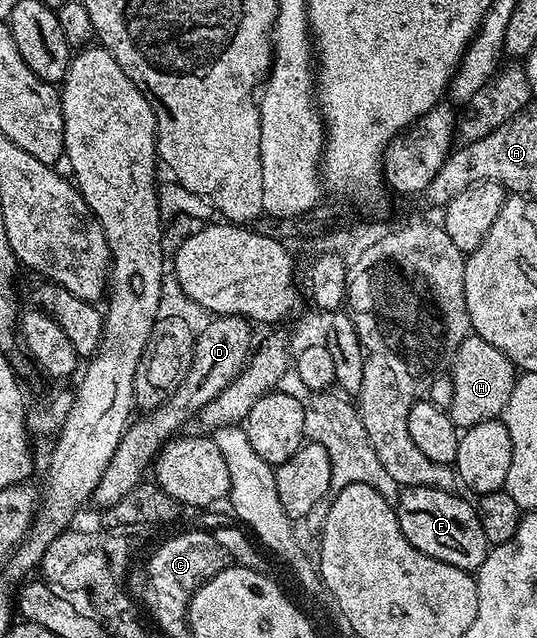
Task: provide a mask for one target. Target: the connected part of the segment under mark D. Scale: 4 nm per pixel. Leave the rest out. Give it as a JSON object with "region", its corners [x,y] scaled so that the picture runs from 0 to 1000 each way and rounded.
{"region":[[[438,492],[408,494],[393,500],[378,516],[365,524],[361,541],[361,566],[346,594],[339,597],[318,625],[311,627],[300,638],[276,643],[270,649],[257,652],[238,666],[225,694],[220,696],[205,721],[203,732],[188,748],[188,755],[177,765],[175,787],[184,788],[186,796],[210,793],[220,784],[259,760],[266,752],[266,737],[276,737],[291,713],[322,683],[328,683],[345,663],[356,661],[369,652],[389,630],[404,622],[439,596],[451,585],[454,574],[466,564],[471,550],[471,531],[467,525],[469,511],[453,497]]]}

